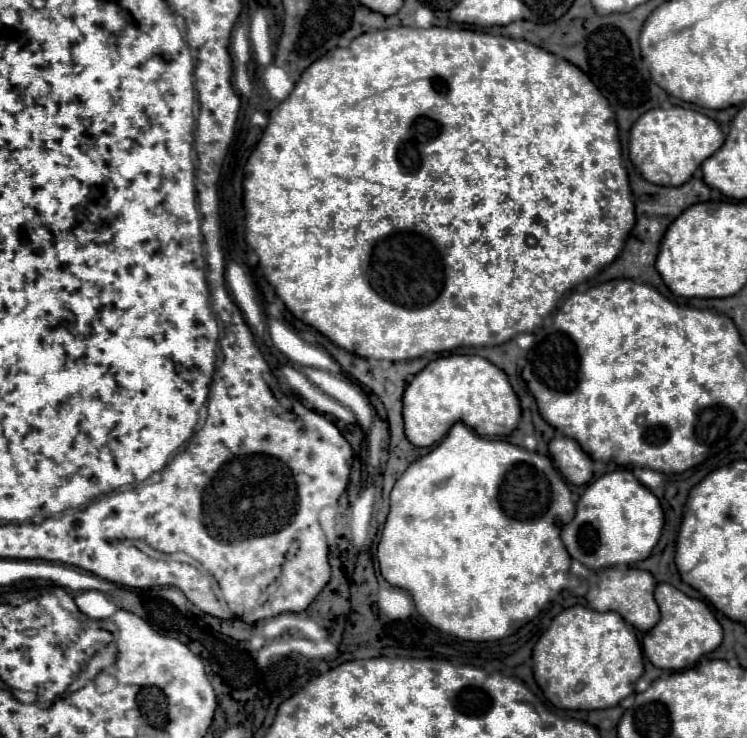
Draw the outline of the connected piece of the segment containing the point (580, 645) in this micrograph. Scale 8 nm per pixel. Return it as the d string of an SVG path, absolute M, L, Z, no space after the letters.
M584 605L564 609L552 619L552 625L542 633L532 651L534 679L540 685L544 697L558 709L608 709L616 707L622 699L634 693L634 683L644 671L642 651L632 627L614 611L598 613Z

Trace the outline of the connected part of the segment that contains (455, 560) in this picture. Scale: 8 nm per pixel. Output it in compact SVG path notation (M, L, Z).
M456 423L446 435L446 439L432 453L416 459L396 481L390 495L390 515L386 519L382 539L378 543L380 571L390 585L406 589L412 595L412 599L416 597L416 611L436 629L466 641L496 641L512 635L522 625L532 621L542 611L542 607L560 593L558 573L566 573L570 569L570 555L560 539L560 527L556 527L556 519L566 523L572 517L574 517L574 503L570 499L570 489L546 455L528 451L508 441L484 439L464 423Z

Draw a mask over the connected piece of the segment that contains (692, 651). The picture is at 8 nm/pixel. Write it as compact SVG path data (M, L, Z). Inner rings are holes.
M658 583L654 597L660 607L660 621L642 639L644 653L652 665L660 669L680 671L692 667L702 655L714 651L722 643L722 627L704 601L690 599L668 583Z

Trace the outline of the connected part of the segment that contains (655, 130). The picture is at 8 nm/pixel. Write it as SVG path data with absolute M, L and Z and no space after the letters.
M684 107L650 109L630 129L630 161L640 169L642 177L654 185L684 185L704 159L722 147L724 135L716 121Z

